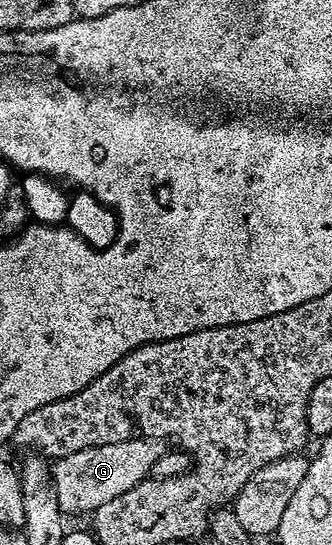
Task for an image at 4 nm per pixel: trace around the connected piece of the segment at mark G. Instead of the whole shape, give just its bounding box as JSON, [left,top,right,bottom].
[50,435,165,514]

